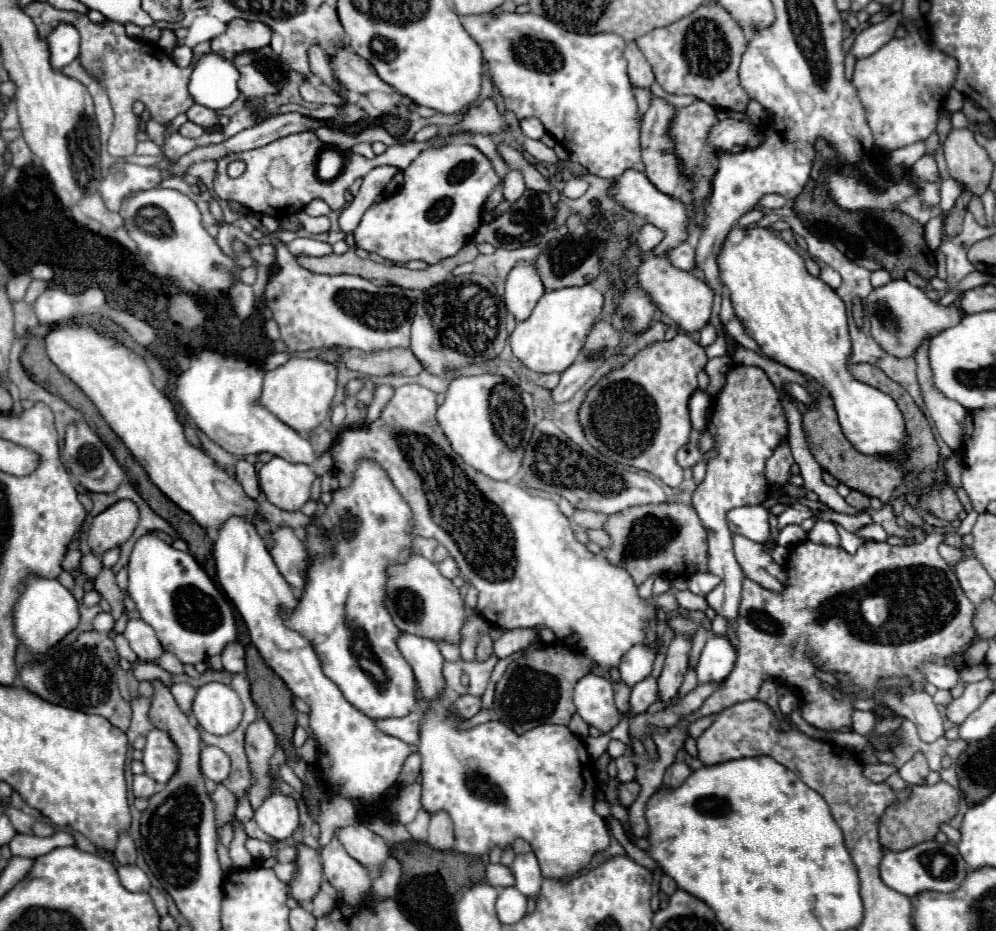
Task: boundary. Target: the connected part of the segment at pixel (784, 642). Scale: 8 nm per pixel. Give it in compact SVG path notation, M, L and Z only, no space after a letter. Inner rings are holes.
M928 533L922 543L914 545L902 545L894 547L880 541L866 541L858 547L854 555L846 553L842 547L830 547L830 545L816 545L812 541L804 541L796 545L796 549L789 554L786 561L788 585L784 591L776 593L770 589L764 589L756 585L752 579L744 579L742 589L742 637L738 643L738 659L732 669L732 673L726 677L722 687L710 695L704 705L684 717L678 725L664 733L654 733L654 741L658 747L660 759L648 769L636 771L636 781L640 783L640 795L634 801L634 805L628 809L628 821L630 831L636 837L648 835L648 825L644 819L644 805L652 797L652 793L662 785L664 771L670 763L674 763L676 753L684 747L688 735L688 725L704 715L718 713L720 709L726 709L734 703L758 700L760 685L766 679L780 681L786 687L796 687L798 697L804 701L802 717L816 727L816 721L836 721L838 727L852 725L852 703L858 699L870 699L876 693L876 685L884 677L902 677L910 679L914 689L924 691L926 677L922 673L924 663L934 663L936 657L952 657L956 653L968 651L980 637L972 625L976 607L968 597L964 595L954 569L938 555L938 545L942 543L944 535L940 533ZM810 657L818 657L822 665L812 663ZM816 671L828 671L828 673L846 673L848 681L852 685L858 685L860 693L850 693L842 689L844 699L836 699L830 691L822 687L822 681L816 677Z

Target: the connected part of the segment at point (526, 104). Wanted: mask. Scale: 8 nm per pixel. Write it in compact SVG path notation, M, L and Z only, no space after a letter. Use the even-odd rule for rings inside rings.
M532 13L472 15L462 17L462 25L480 45L484 59L490 65L492 83L500 91L506 109L514 111L518 119L538 117L544 123L546 131L560 141L570 157L576 157L576 161L582 163L592 175L616 179L630 167L634 167L636 171L644 171L638 145L640 119L636 117L636 99L626 75L626 59L622 57L626 43L620 35L578 35Z

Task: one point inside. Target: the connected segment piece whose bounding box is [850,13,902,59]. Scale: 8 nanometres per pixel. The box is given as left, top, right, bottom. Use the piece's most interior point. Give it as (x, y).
(872, 38)

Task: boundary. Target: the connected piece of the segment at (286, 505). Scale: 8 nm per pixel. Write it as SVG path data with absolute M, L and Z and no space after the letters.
M272 457L258 471L260 491L272 505L286 511L298 511L310 499L314 479L310 465L290 463L282 457Z

